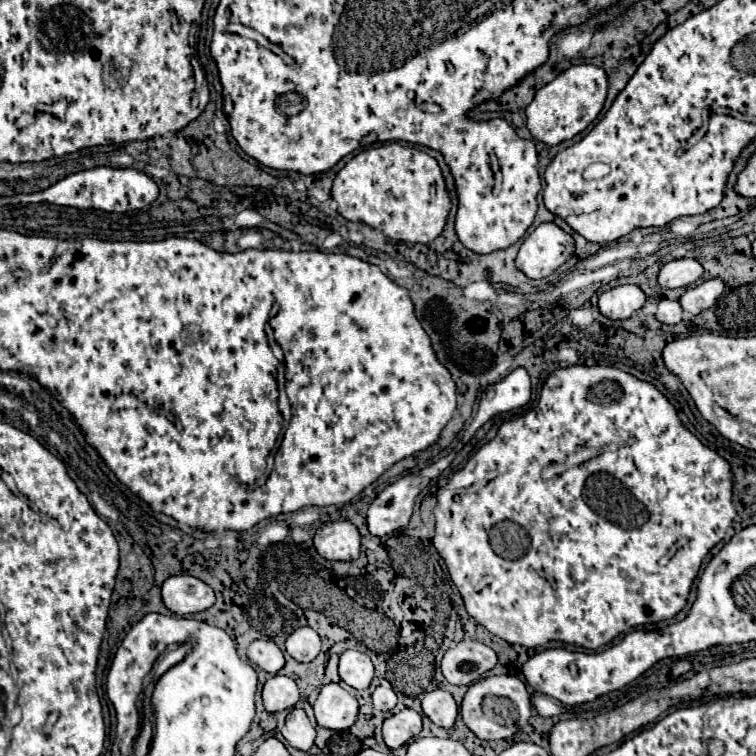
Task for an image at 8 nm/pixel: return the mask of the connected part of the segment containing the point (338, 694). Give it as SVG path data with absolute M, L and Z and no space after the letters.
M327 684L313 706L317 724L329 730L347 730L355 724L359 712L357 698L339 684Z

